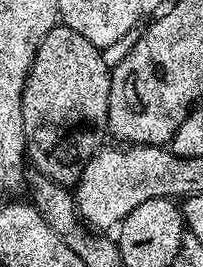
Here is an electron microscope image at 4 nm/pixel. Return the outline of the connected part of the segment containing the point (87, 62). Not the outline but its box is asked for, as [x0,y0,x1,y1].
[23,23,111,187]

